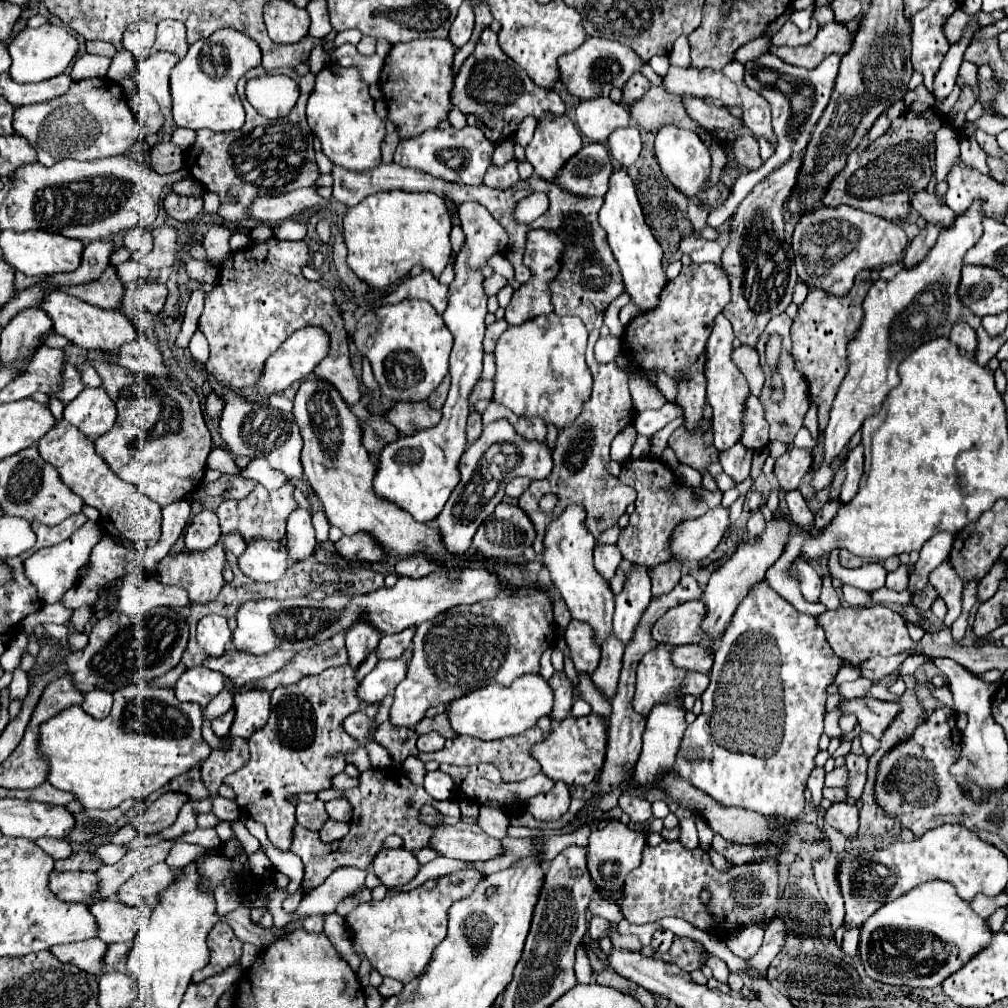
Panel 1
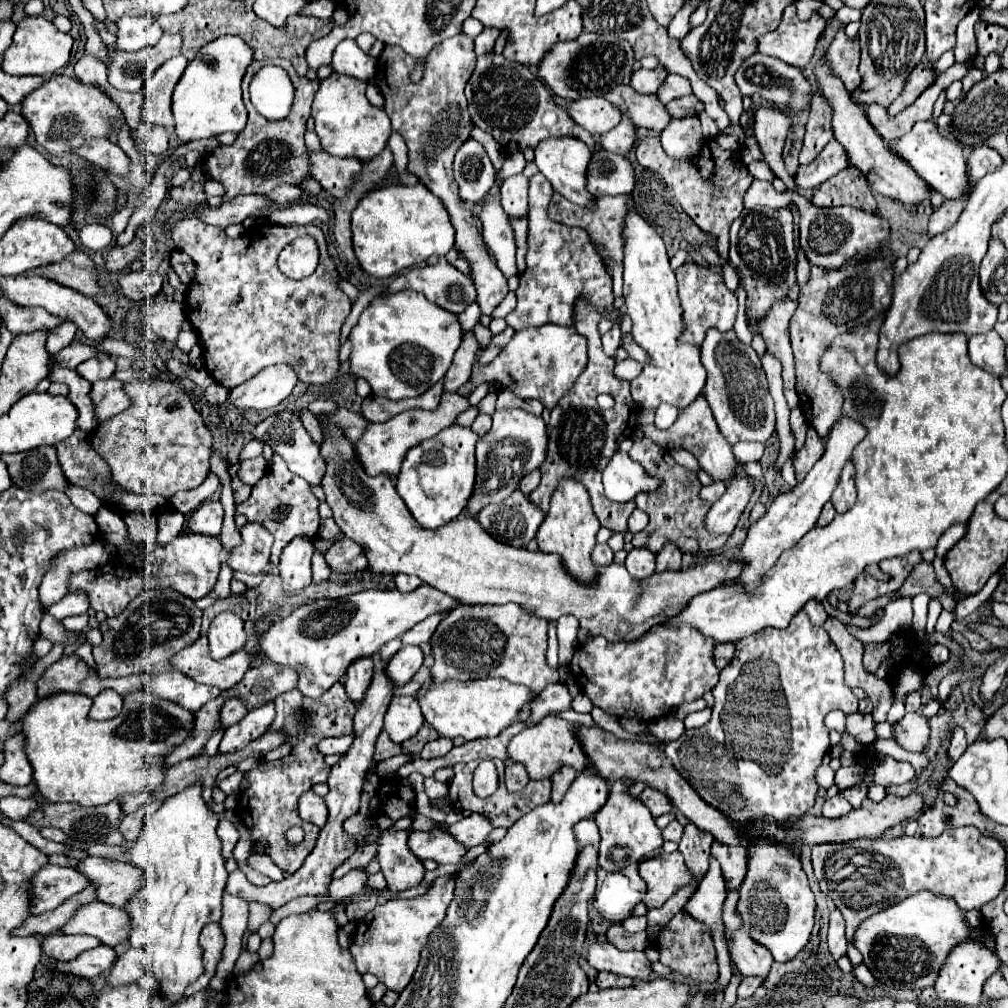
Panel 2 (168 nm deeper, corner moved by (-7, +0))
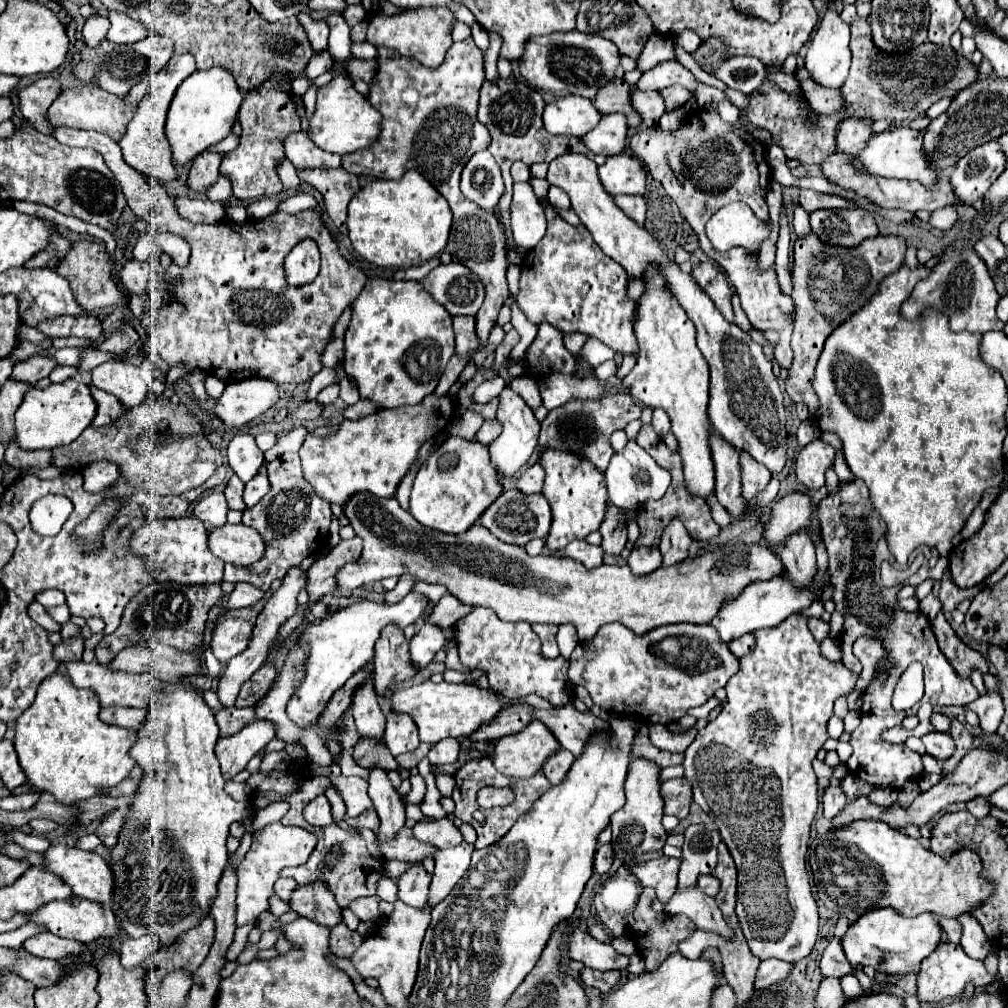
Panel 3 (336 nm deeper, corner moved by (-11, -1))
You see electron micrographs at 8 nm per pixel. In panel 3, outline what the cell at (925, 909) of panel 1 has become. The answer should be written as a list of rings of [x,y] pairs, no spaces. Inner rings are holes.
[[[881,908],[867,912],[857,922],[853,922],[847,934],[841,938],[845,956],[851,966],[873,966],[875,972],[885,972],[893,976],[909,976],[921,970],[921,962],[937,950],[943,940],[943,928],[939,918],[931,912],[919,916],[901,916],[901,912],[893,912],[893,908]]]

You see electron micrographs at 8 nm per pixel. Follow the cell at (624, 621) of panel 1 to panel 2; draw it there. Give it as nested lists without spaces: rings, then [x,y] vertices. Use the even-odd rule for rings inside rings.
[[[631,549],[625,559],[627,571],[633,575],[633,579],[643,579],[655,573],[655,553],[649,549]]]

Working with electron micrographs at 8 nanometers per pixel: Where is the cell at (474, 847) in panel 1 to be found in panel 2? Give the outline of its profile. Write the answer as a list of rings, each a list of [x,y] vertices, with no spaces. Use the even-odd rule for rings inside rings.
[[[435,829],[435,831],[413,831],[409,833],[407,847],[413,855],[417,855],[419,861],[433,859],[439,865],[451,865],[459,863],[459,859],[467,853],[461,843],[457,843],[451,835],[445,835],[445,831]]]

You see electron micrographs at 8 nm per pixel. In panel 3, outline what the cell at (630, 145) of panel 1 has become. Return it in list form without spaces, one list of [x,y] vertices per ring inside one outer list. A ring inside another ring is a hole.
[[[605,114],[601,122],[583,136],[583,142],[589,150],[603,156],[621,154],[627,140],[627,116],[625,114]]]

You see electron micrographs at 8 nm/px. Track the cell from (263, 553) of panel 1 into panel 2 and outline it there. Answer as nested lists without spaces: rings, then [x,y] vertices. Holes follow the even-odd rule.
[[[247,523],[239,529],[241,545],[231,549],[227,565],[233,571],[257,575],[269,563],[269,553],[273,545],[273,537],[257,523]]]

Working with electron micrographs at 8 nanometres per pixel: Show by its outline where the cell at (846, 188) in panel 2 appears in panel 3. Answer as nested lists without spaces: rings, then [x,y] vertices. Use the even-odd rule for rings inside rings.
[[[801,190],[799,202],[807,212],[813,212],[813,210],[819,210],[819,208],[849,208],[849,206],[857,206],[853,200],[849,200],[845,196],[819,194],[819,192],[813,192],[813,190]]]

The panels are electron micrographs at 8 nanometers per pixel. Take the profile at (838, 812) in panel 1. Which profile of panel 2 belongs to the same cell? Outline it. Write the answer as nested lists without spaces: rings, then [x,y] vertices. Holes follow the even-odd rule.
[[[843,795],[827,797],[823,805],[823,817],[841,817],[841,815],[847,815],[851,809],[853,807],[849,805],[849,801]]]

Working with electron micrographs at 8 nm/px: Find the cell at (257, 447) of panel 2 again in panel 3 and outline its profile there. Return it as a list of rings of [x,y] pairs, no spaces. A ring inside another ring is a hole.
[[[270,432],[260,433],[255,436],[257,446],[266,452],[271,449],[276,443],[276,435]]]

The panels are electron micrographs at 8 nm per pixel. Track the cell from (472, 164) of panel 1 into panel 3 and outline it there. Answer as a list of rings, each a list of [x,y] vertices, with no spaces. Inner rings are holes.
[[[487,150],[473,154],[469,164],[465,164],[461,172],[461,192],[487,212],[497,206],[503,194],[503,180],[497,162]]]

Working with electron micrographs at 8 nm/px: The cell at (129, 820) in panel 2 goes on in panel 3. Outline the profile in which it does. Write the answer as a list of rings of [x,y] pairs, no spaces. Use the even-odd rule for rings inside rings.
[[[115,810],[111,812],[99,826],[97,826],[97,836],[103,840],[105,846],[113,848],[113,844],[117,844],[117,836],[121,832],[121,826],[125,824],[125,816],[129,814],[129,810]]]

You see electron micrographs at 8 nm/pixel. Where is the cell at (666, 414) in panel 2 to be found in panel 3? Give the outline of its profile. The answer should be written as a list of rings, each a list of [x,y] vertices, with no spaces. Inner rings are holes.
[[[653,410],[653,422],[651,422],[653,430],[659,434],[659,436],[665,436],[671,432],[671,420],[667,416],[665,410]]]

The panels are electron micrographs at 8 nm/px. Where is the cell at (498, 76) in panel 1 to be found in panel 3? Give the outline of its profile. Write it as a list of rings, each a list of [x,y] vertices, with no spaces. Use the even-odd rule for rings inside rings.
[[[509,76],[509,78],[499,78],[497,82],[485,80],[485,84],[481,86],[481,92],[479,92],[479,116],[477,118],[491,132],[489,152],[493,154],[495,162],[501,166],[501,172],[503,172],[505,194],[499,200],[499,208],[501,208],[501,214],[505,218],[508,262],[519,266],[523,263],[523,259],[519,258],[519,254],[517,254],[516,244],[511,232],[509,212],[511,186],[513,186],[513,178],[509,174],[511,164],[515,160],[521,160],[527,166],[531,166],[533,162],[551,162],[553,158],[557,158],[561,154],[569,154],[569,152],[581,152],[581,154],[589,156],[599,166],[605,162],[605,156],[595,154],[595,152],[589,152],[589,148],[585,148],[585,144],[581,144],[581,138],[575,138],[575,136],[551,136],[549,132],[545,132],[545,126],[541,124],[541,112],[543,110],[545,110],[543,96],[535,88],[529,88],[521,78]]]

